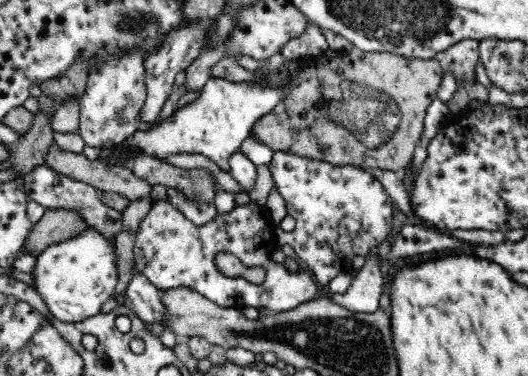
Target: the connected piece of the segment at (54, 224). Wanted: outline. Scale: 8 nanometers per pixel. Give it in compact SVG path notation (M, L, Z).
M46 210L46 214L30 228L22 250L32 252L36 258L56 244L64 244L70 238L78 236L86 228L86 222L70 210Z

